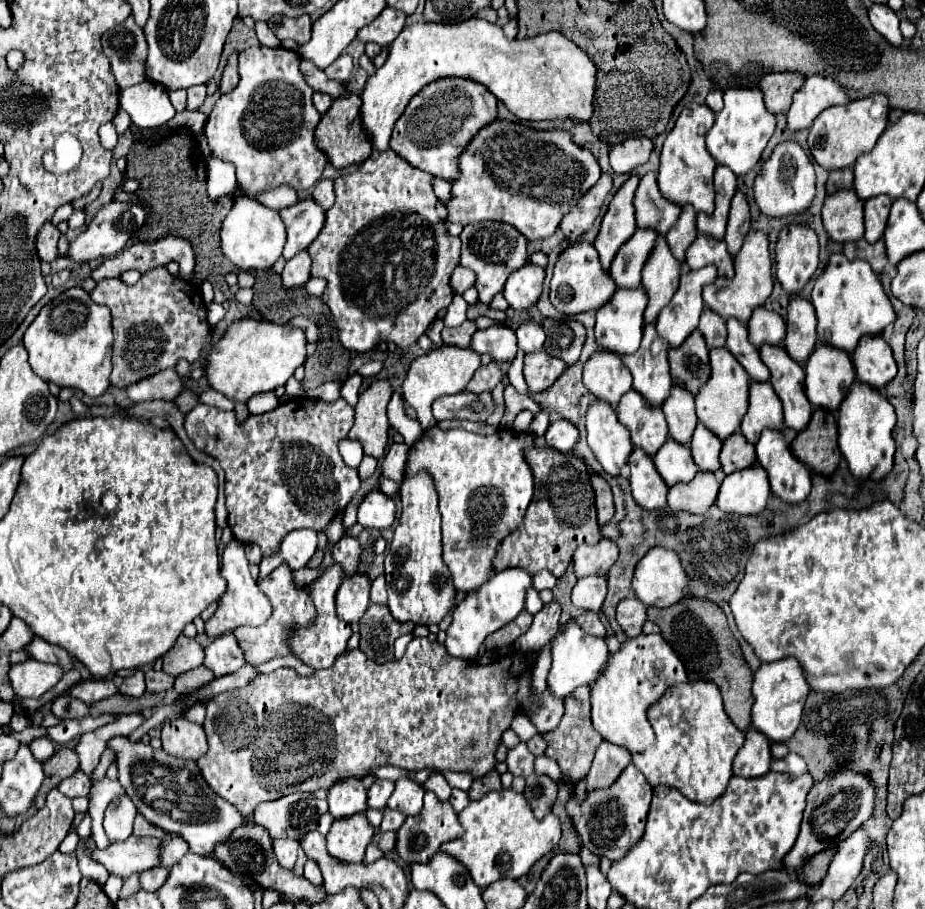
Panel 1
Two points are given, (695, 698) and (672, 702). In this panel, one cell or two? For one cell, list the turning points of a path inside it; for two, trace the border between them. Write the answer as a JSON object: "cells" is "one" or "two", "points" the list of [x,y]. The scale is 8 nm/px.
{"cells":"one","points":[[682,690]]}

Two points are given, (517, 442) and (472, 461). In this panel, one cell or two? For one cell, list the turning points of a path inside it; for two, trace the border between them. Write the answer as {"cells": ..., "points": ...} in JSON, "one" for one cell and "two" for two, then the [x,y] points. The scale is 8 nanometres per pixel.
{"cells":"one","points":[[504,448],[497,446]]}

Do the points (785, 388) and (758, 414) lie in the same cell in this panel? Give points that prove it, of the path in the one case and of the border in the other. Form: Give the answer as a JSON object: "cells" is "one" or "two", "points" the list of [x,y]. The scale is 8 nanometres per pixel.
{"cells":"two","points":[[770,382],[770,384],[773,386],[774,392],[777,394],[778,400],[781,400],[782,403],[784,428]]}

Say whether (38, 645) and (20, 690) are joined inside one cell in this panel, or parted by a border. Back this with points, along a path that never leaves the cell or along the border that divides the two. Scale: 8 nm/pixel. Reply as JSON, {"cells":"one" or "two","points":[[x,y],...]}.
{"cells":"two","points":[[30,658],[36,659],[37,661],[42,661],[43,663],[58,665],[64,672]]}

